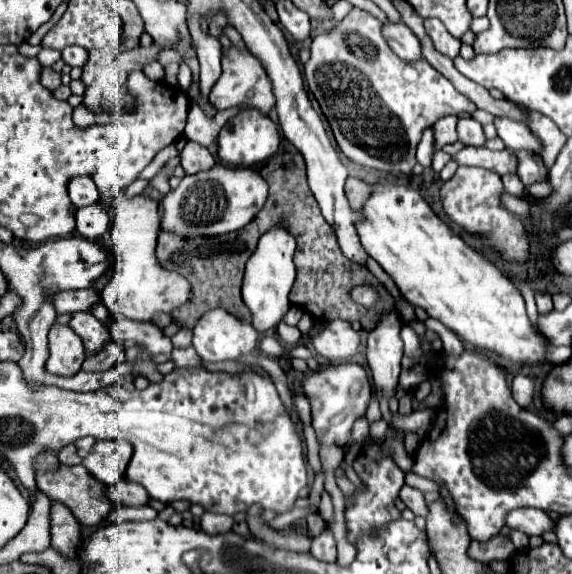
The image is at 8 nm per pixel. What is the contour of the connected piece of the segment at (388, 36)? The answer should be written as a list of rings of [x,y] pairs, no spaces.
[[[387,19],[383,23],[383,37],[385,37],[387,45],[391,47],[391,51],[395,55],[399,55],[401,59],[405,59],[405,61],[421,59],[419,39],[415,39],[413,31],[405,23],[393,23]]]

